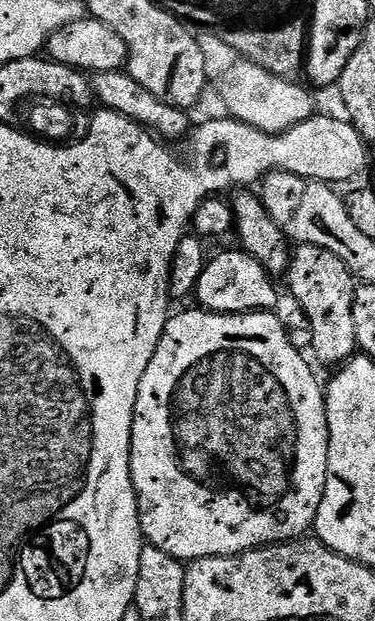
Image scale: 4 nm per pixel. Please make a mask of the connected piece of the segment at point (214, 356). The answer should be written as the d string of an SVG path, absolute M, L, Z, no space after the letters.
M196 308L197 310L185 310L182 314L174 313L169 321L165 323L165 331L155 348L155 356L151 356L151 364L147 364L147 372L143 372L143 380L139 384L139 392L135 400L135 412L133 413L133 436L131 438L131 478L133 487L137 493L137 507L141 513L141 532L144 541L148 545L159 548L167 552L172 558L180 558L182 563L192 564L199 558L232 558L234 554L245 554L248 550L256 550L274 544L297 540L302 537L305 529L312 527L317 521L317 509L325 495L325 481L327 480L327 462L329 460L329 421L325 411L326 391L317 383L317 378L313 375L313 370L309 367L310 359L300 354L293 347L293 342L289 339L289 334L285 331L285 326L276 318L273 312L254 313L214 313L212 310Z

